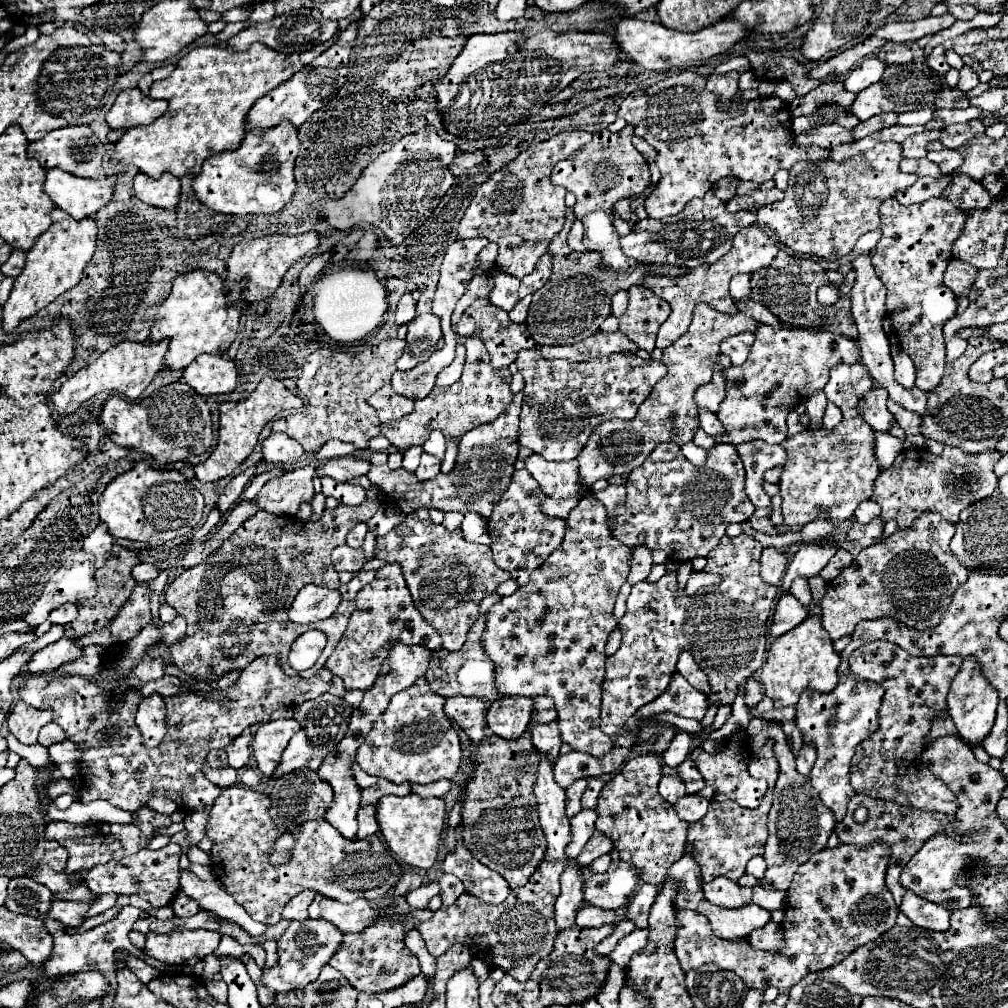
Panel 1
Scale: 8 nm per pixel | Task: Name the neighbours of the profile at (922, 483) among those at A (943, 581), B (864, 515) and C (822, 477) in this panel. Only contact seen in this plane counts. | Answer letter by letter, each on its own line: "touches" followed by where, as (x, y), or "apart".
A: touches (929, 511)
B: touches (877, 504)
C: touches (874, 482)

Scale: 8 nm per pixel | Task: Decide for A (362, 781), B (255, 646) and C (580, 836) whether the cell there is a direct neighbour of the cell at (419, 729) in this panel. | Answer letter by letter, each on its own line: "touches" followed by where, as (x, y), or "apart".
A: touches (365, 771)
B: apart
C: apart

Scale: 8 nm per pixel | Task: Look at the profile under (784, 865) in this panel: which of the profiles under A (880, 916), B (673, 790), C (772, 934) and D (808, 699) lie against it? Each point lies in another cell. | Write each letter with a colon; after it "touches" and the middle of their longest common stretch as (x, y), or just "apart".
A: touches (801, 864)
B: apart
C: apart
D: touches (821, 799)

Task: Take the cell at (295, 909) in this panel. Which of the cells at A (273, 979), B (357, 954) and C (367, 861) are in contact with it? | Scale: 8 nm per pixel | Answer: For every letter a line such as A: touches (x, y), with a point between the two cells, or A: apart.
A: touches (299, 920)
B: apart
C: touches (295, 896)

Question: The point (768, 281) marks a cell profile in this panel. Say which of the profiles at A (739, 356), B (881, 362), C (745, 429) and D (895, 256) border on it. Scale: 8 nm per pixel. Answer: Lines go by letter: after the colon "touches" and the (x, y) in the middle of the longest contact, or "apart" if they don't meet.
A: apart
B: touches (855, 326)
C: touches (836, 333)
D: apart

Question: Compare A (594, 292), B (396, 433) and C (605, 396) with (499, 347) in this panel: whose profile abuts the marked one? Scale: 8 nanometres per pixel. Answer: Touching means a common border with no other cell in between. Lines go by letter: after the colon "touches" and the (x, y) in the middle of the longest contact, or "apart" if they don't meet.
A: touches (530, 333)
B: touches (487, 351)
C: touches (522, 350)

